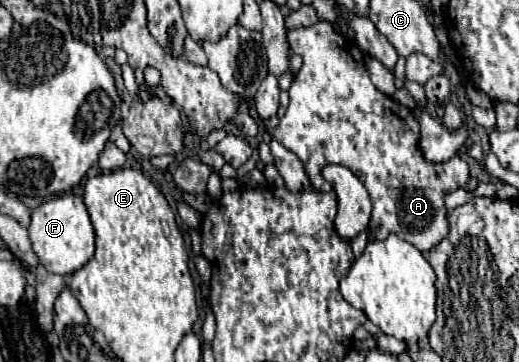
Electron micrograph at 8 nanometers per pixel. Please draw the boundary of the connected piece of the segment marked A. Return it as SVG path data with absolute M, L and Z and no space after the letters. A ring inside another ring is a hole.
M319 21L312 27L288 30L287 39L291 51L303 57L303 65L289 89L289 107L285 115L279 119L279 125L275 127L273 137L303 161L307 177L317 191L331 191L331 185L321 177L321 169L325 169L325 165L329 163L343 165L351 169L355 175L359 175L359 179L367 187L373 201L369 233L375 239L385 239L389 233L395 233L401 239L415 245L419 251L427 253L449 231L443 197L469 181L467 163L459 155L439 165L433 165L421 159L417 151L419 125L411 109L401 107L395 99L385 97L373 87L361 49L357 59L351 51L347 37L335 33L327 21Z

